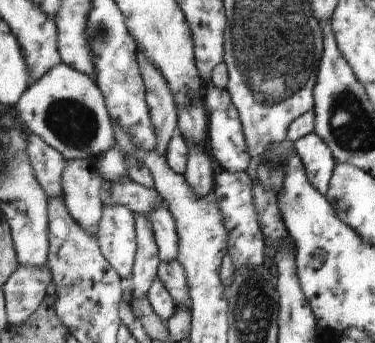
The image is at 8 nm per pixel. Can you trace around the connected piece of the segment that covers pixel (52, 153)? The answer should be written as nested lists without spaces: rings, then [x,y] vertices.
[[[32,134],[27,143],[27,157],[33,166],[35,178],[47,198],[62,198],[61,177],[65,160],[59,151],[47,145],[41,137]]]

